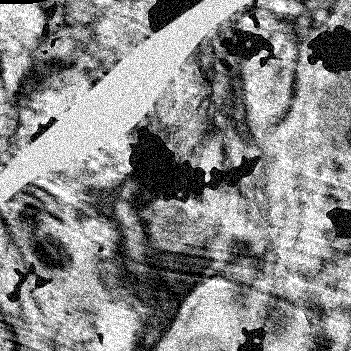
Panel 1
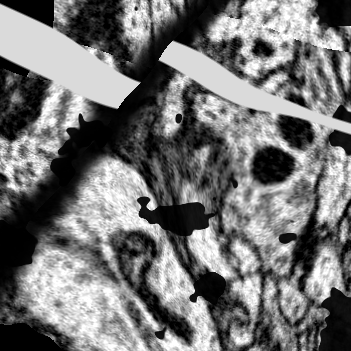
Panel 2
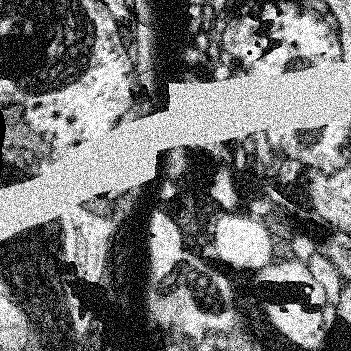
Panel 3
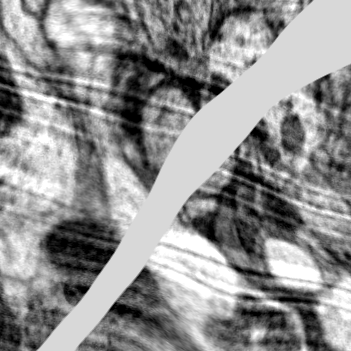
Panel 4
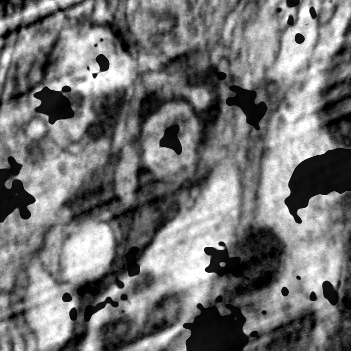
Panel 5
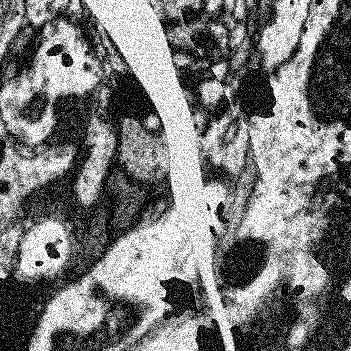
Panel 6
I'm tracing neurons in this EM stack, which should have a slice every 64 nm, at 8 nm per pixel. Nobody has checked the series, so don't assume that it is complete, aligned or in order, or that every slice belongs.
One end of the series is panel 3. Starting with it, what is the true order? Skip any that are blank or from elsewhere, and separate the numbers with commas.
3, 4, 5, 6, 2, 1

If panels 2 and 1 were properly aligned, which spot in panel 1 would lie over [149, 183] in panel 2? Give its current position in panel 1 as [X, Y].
[179, 304]

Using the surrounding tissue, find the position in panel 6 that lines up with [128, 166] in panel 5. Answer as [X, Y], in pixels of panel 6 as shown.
[96, 164]

